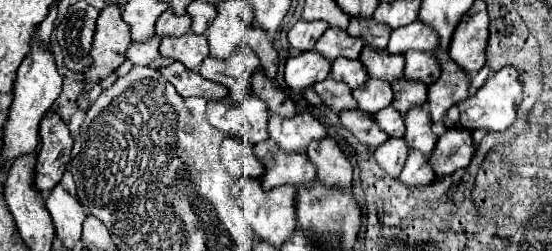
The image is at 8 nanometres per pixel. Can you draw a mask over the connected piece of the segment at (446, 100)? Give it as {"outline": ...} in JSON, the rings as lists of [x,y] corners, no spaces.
{"outline":[[[438,53],[436,55],[438,65],[440,65],[440,79],[428,87],[428,105],[430,105],[430,115],[432,123],[440,121],[446,111],[464,101],[468,97],[468,87],[470,87],[470,77],[450,61],[450,55]]]}

